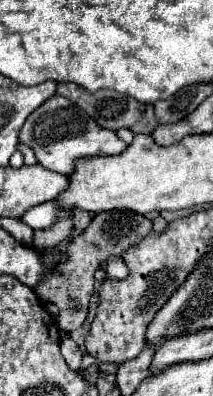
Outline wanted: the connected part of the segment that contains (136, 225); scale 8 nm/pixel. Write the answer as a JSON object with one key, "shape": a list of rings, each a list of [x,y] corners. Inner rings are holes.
{"shape":[[[109,210],[109,212],[99,212],[93,216],[91,224],[75,238],[67,242],[65,254],[67,260],[57,264],[53,272],[45,274],[41,282],[33,288],[39,300],[51,302],[59,308],[59,328],[61,330],[77,330],[83,326],[87,318],[87,308],[89,300],[93,296],[93,276],[99,268],[105,266],[105,262],[113,256],[125,256],[125,252],[139,244],[147,234],[151,232],[151,220],[143,214],[135,214],[131,210]]]}

